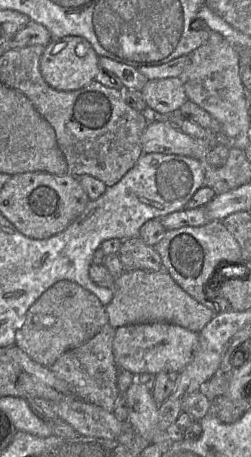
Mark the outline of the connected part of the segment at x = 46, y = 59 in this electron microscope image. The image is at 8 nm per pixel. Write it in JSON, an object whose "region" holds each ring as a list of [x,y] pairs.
{"region":[[[83,37],[53,38],[45,45],[40,71],[48,85],[59,91],[79,90],[95,80],[99,56]]]}

